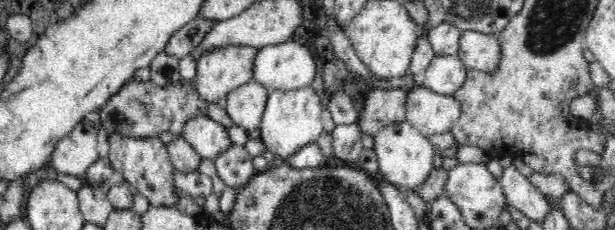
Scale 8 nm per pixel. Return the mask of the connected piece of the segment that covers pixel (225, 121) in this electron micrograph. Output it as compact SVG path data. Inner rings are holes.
M151 80L129 81L100 107L99 115L100 129L108 139L114 134L123 138L157 138L163 131L180 136L190 116L208 117L227 129L234 125L223 103L205 101L196 93L193 82L184 84L180 81L165 87L156 86Z

